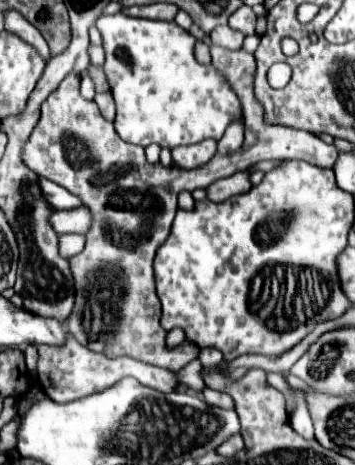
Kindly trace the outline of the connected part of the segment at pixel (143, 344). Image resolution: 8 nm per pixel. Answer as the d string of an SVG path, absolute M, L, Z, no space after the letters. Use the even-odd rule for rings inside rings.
M210 45L212 53L212 65L224 79L234 87L234 93L242 101L244 109L244 125L246 125L246 135L244 143L234 155L222 155L216 153L210 163L196 167L196 169L180 169L180 167L170 167L170 183L168 183L168 167L162 167L162 163L148 163L144 157L144 149L132 143L126 143L118 137L114 123L104 119L98 105L94 101L88 101L80 97L80 77L76 73L68 75L62 85L42 103L42 115L38 125L34 127L30 139L26 141L26 147L22 149L22 161L30 171L34 171L40 177L46 177L62 187L66 187L70 193L78 195L82 199L82 205L90 209L92 213L92 223L90 231L84 235L86 245L84 251L70 257L70 271L74 275L74 291L76 291L76 301L74 301L74 311L70 313L68 319L68 331L84 345L88 345L92 351L104 353L106 357L118 357L126 355L156 367L164 367L170 371L180 371L184 365L194 361L198 357L198 351L194 343L186 343L186 351L180 349L166 349L164 337L166 331L160 327L160 301L154 291L154 271L152 271L152 259L156 249L162 245L162 241L170 233L170 225L174 221L174 211L178 209L178 193L182 189L194 191L194 189L206 189L210 183L216 179L234 175L238 171L246 171L258 161L264 159L300 159L318 167L332 167L338 151L334 145L324 143L320 137L290 129L290 127L280 127L280 125L266 125L262 117L262 105L254 97L254 71L256 71L256 61L252 53L246 53L244 49L230 51L224 47Z

